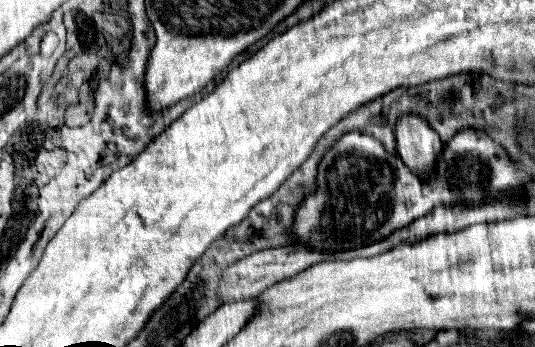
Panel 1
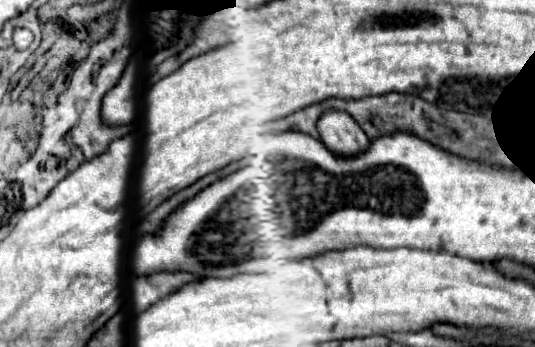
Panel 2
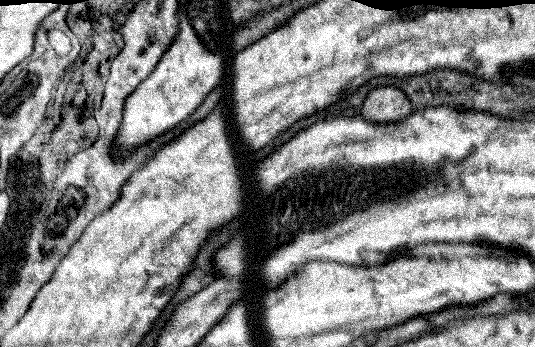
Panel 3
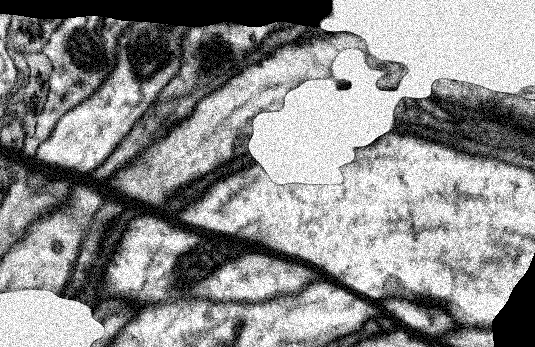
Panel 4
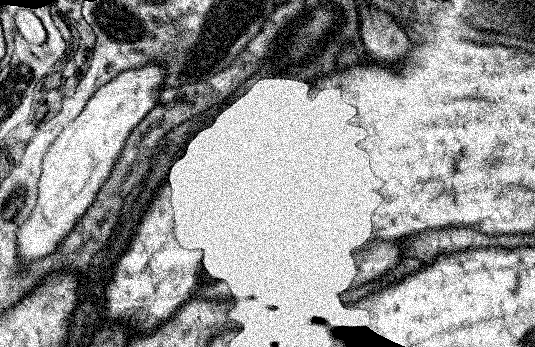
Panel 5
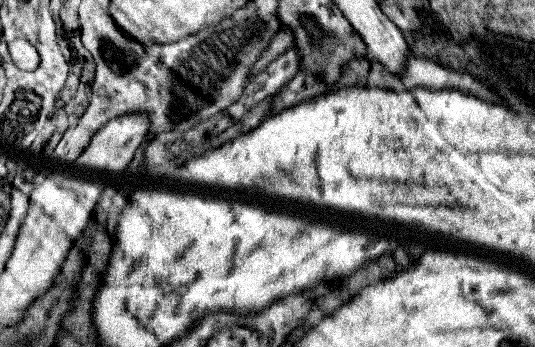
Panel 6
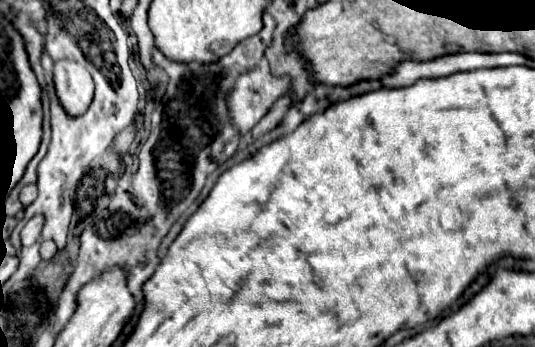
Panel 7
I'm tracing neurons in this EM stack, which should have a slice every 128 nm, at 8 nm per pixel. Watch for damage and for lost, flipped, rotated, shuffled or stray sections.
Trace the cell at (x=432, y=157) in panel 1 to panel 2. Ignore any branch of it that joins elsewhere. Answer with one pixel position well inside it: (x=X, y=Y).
(x=341, y=135)

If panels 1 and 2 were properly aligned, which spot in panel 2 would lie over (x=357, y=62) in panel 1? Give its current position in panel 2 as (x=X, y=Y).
(x=285, y=75)

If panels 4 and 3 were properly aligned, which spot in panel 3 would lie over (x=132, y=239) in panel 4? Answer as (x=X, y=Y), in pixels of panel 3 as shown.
(x=207, y=245)

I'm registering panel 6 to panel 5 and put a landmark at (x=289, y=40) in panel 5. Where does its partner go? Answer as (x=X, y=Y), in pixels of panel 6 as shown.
(x=302, y=64)

